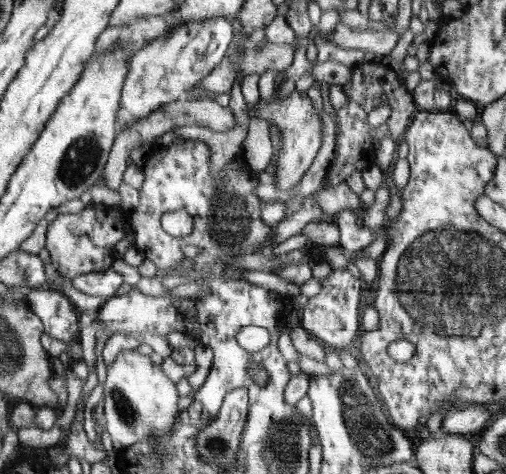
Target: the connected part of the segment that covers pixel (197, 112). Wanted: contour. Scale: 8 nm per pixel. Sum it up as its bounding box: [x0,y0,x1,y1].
[103,98,237,190]

